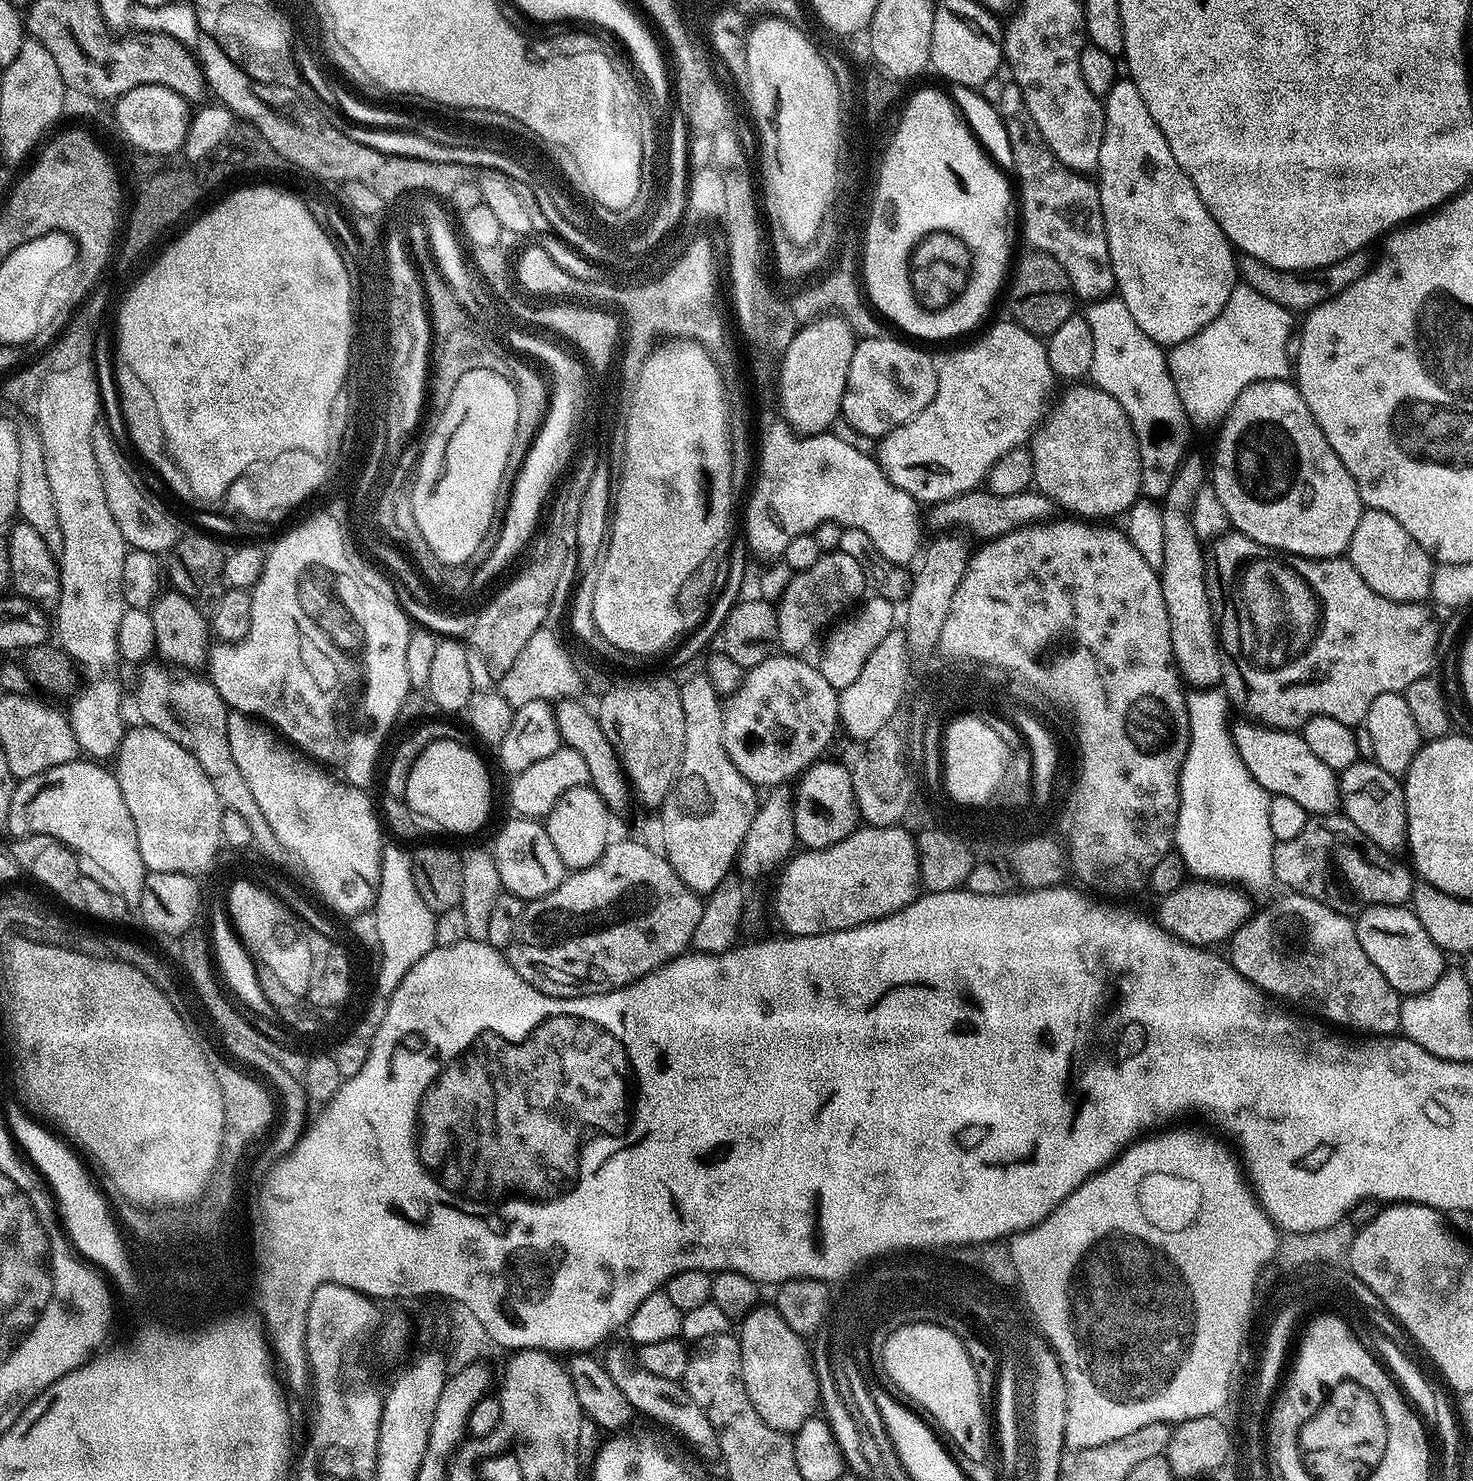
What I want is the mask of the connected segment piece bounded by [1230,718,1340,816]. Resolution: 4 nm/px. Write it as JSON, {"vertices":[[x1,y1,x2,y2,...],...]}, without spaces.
{"vertices":[[1243,719,1231,725,1232,741,1254,782,1258,782,1258,786,1262,786,1272,796,1285,796,1298,802,1298,806,1305,808,1309,814,1326,816,1335,813,1340,802,1337,773,1332,772,1326,762,1321,762,1312,753,1303,735]]}

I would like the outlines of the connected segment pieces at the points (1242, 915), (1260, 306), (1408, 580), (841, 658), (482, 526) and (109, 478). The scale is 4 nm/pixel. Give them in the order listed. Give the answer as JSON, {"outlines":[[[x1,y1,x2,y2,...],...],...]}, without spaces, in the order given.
{"outlines":[[[1196,882,1185,883,1184,887,1174,890,1168,896,1163,897,1159,901,1160,909,1157,910,1154,920,1160,928,1169,936,1175,937,1177,940,1183,940,1184,943,1193,946,1216,946,1219,940,1227,941,1235,932,1244,924,1250,915,1250,909,1247,904,1239,900,1236,896,1231,896,1228,892,1215,892,1215,887,1201,886]],[[1240,282,1234,290,1230,290,1230,298,1226,298,1226,306,1222,306,1214,322,1198,330,1198,334,1186,338,1186,342,1178,342,1167,349,1168,369,1170,378,1174,378,1174,390,1178,398,1182,398,1182,406,1193,425,1221,421,1246,386,1263,380,1287,380,1293,375,1290,348,1288,352,1288,339,1294,336,1292,320,1293,313,1278,306,1278,302,1270,302,1266,294,1260,294,1250,285]],[[1368,508,1358,518,1358,526,1354,529,1354,538,1350,538,1350,546,1346,559,1362,574,1366,586,1378,594,1391,600,1419,604,1427,601,1432,594,1432,569,1434,561,1428,551,1406,530,1402,530,1395,518,1390,518,1382,510]],[[875,594,869,595,851,615,841,619,827,633,828,641,826,636,823,641,824,653,818,659,818,667,822,678,826,678,830,686,842,690,858,679,862,666,866,666,866,658,870,658,870,654,874,654,874,649,878,647,878,642,882,642,882,638,894,630,895,624,892,623,896,620,896,612,892,608,895,608,893,601]],[[474,368,458,378,451,393,446,396,442,407,435,417,433,430,428,434,424,444,424,451,420,455,419,463,416,466,415,479,412,481,412,502,413,518,423,539,429,544,429,550,437,560,449,565,467,565,472,555,480,548,488,527,492,524,492,516,497,515,496,495,498,494,498,482,502,482,502,470,506,470,506,457,510,455,510,446,514,446,514,430,518,426,518,394,514,386,496,372,489,368]],[[96,423,92,441,94,458,102,474,102,490,106,490,106,506,110,506,110,514,114,514,114,522,118,522,118,530,122,530,122,538,129,549,153,554,171,553,182,535,181,529,176,529,175,522,155,504,157,501,144,490,141,481,132,477,124,461,124,448,111,436,110,426]]]}

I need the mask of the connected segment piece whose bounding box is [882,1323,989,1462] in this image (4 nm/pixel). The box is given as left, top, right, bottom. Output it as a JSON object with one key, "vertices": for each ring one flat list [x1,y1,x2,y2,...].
{"vertices":[[904,1324,886,1338,882,1355,886,1374,890,1374,895,1384,938,1418,946,1434,962,1446,962,1454,969,1461,983,1461,988,1452,989,1413,980,1397,978,1378,962,1341,942,1325]]}

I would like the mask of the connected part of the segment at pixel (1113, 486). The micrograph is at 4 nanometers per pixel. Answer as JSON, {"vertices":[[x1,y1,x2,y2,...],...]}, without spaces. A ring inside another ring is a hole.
{"vertices":[[1072,386,1064,398,1059,399,1058,405,1051,411,1051,414,1045,419,1042,430,1035,433,1034,439,1030,444,1030,451,1034,458,1034,484,1043,496,1048,496,1055,505,1066,508,1067,513,1075,514,1080,518,1094,518,1090,516,1114,516,1118,512,1120,514,1127,513,1128,509,1141,499,1140,483,1142,482,1142,462,1140,461,1140,451,1138,450,1138,438,1132,429,1130,418,1126,414,1126,410,1122,410,1122,406,1110,394,1106,394,1095,386,1087,386,1088,388,1080,388,1084,386]]}

